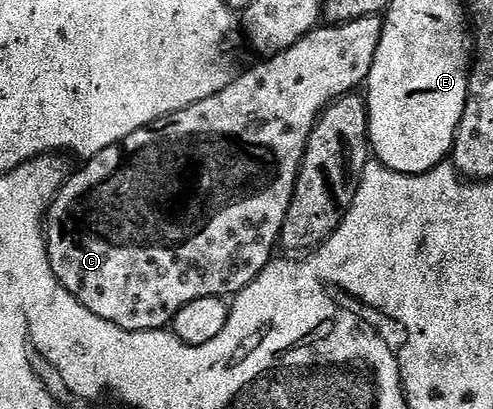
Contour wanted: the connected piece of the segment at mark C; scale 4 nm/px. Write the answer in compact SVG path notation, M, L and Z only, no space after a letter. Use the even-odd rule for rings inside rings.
M373 16L315 28L309 34L305 34L296 44L292 44L292 48L271 53L267 57L270 58L267 62L262 62L259 66L244 71L243 74L241 71L224 89L132 132L124 140L104 148L104 152L89 159L83 165L86 166L83 170L75 169L58 189L49 210L44 215L46 255L55 280L69 294L76 296L78 303L84 308L88 308L88 312L92 312L96 316L100 316L100 320L108 320L128 332L161 330L169 327L174 321L176 312L180 312L180 308L184 308L184 304L192 304L192 300L222 298L239 294L275 257L274 246L276 250L280 242L284 216L288 212L288 204L292 200L294 181L298 178L298 169L302 163L302 156L306 151L308 136L314 127L314 122L331 102L342 98L345 94L357 91L365 83L372 68L372 60L376 56L376 48L382 39L382 23L381 17Z

